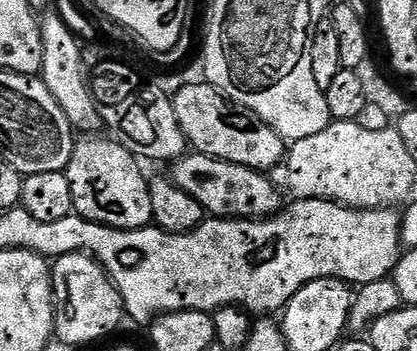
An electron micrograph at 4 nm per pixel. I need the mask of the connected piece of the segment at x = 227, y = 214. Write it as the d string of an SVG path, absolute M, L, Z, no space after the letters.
M188 153L170 167L169 177L180 190L189 192L208 215L217 218L262 218L279 213L279 190L266 173L245 168L241 164L222 162L207 154Z

